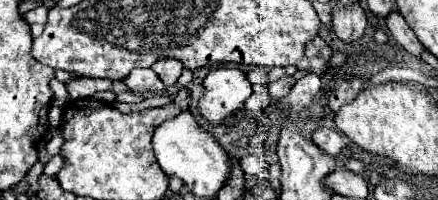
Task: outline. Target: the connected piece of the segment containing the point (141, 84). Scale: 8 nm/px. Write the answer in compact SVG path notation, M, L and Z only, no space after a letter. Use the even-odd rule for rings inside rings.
M132 69L130 75L124 79L126 87L134 93L160 93L164 91L162 81L152 69Z

